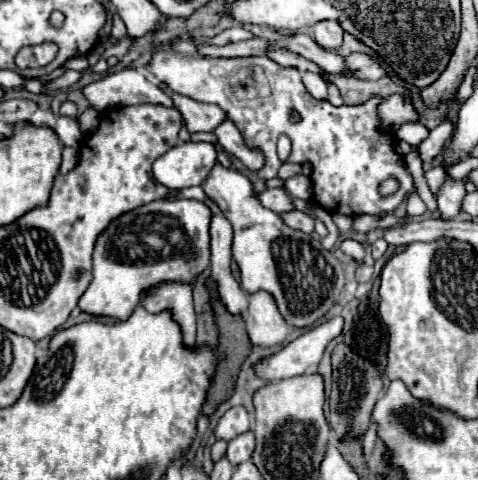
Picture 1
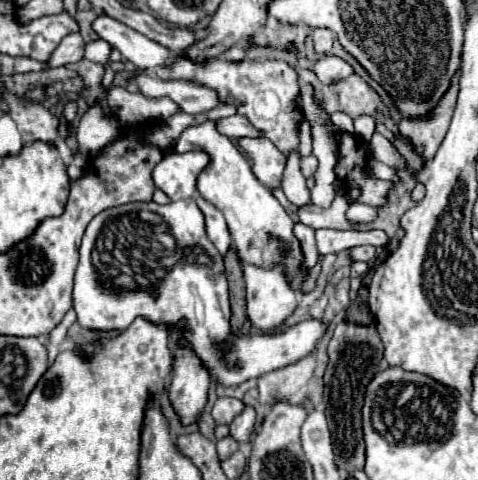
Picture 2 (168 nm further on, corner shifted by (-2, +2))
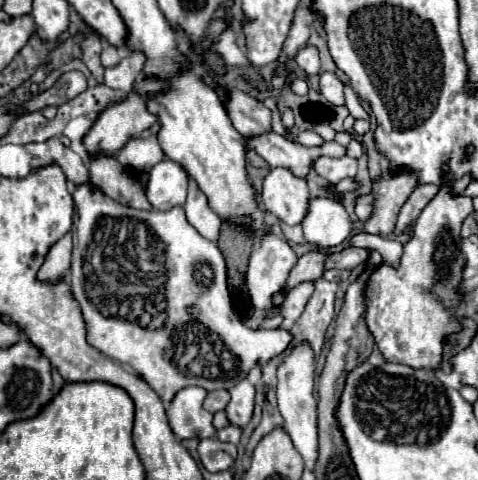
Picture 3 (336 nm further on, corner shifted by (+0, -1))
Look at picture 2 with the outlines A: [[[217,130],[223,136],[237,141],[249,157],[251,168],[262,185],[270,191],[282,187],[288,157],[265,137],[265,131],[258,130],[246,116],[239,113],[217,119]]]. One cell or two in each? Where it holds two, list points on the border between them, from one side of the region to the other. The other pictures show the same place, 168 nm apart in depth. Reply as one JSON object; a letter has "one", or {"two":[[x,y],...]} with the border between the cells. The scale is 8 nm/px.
{"A":{"two":[[264,137],[239,137],[236,140]]}}

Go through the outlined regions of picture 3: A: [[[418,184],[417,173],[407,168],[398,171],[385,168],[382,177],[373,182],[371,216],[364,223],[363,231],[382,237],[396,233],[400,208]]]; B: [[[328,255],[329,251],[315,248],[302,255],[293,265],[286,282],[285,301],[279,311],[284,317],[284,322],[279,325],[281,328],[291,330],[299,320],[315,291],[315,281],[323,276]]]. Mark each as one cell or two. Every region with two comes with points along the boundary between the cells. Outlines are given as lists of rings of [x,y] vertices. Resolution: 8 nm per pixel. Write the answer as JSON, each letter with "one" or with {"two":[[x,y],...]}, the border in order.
{"A":"one","B":{"two":[[314,281],[302,280],[286,291]]}}

